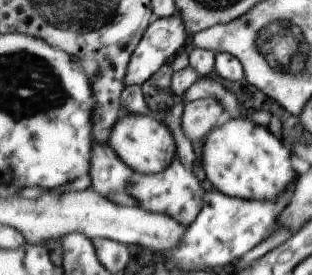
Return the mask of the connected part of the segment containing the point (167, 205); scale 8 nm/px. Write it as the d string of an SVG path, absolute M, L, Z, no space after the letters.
M176 157L161 173L151 175L134 173L126 194L137 202L138 207L151 213L170 215L187 227L197 220L205 205L205 192L200 187L200 180L190 170L184 168L182 157Z

